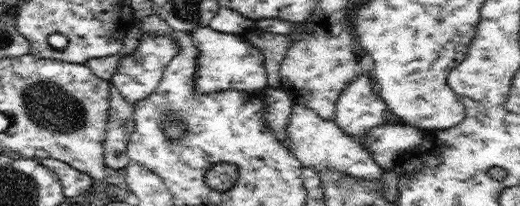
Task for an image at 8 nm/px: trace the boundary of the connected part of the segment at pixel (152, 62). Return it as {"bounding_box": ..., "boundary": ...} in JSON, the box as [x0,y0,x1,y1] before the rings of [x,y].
{"bounding_box":[111,33,179,104],"boundary":[[[143,33],[139,39],[138,47],[130,54],[124,55],[119,61],[119,67],[112,79],[111,84],[123,95],[129,104],[137,104],[143,99],[150,97],[162,81],[167,64],[179,53],[179,43],[171,35],[149,35]]]}

